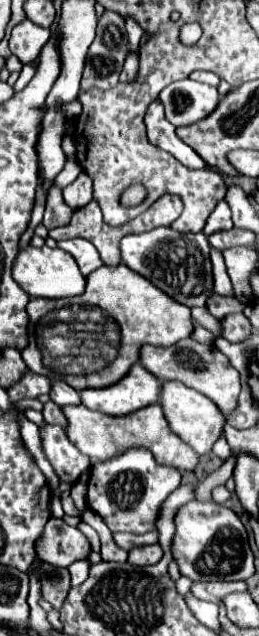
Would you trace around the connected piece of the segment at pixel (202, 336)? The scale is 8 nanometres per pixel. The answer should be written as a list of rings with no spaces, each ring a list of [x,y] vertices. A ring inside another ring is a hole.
[[[193,319],[193,324],[194,324],[194,331],[192,337],[198,342],[212,345],[215,341],[215,336],[210,331],[201,327],[201,325],[199,325],[195,319]],[[209,339],[210,339],[210,343],[209,343]]]

